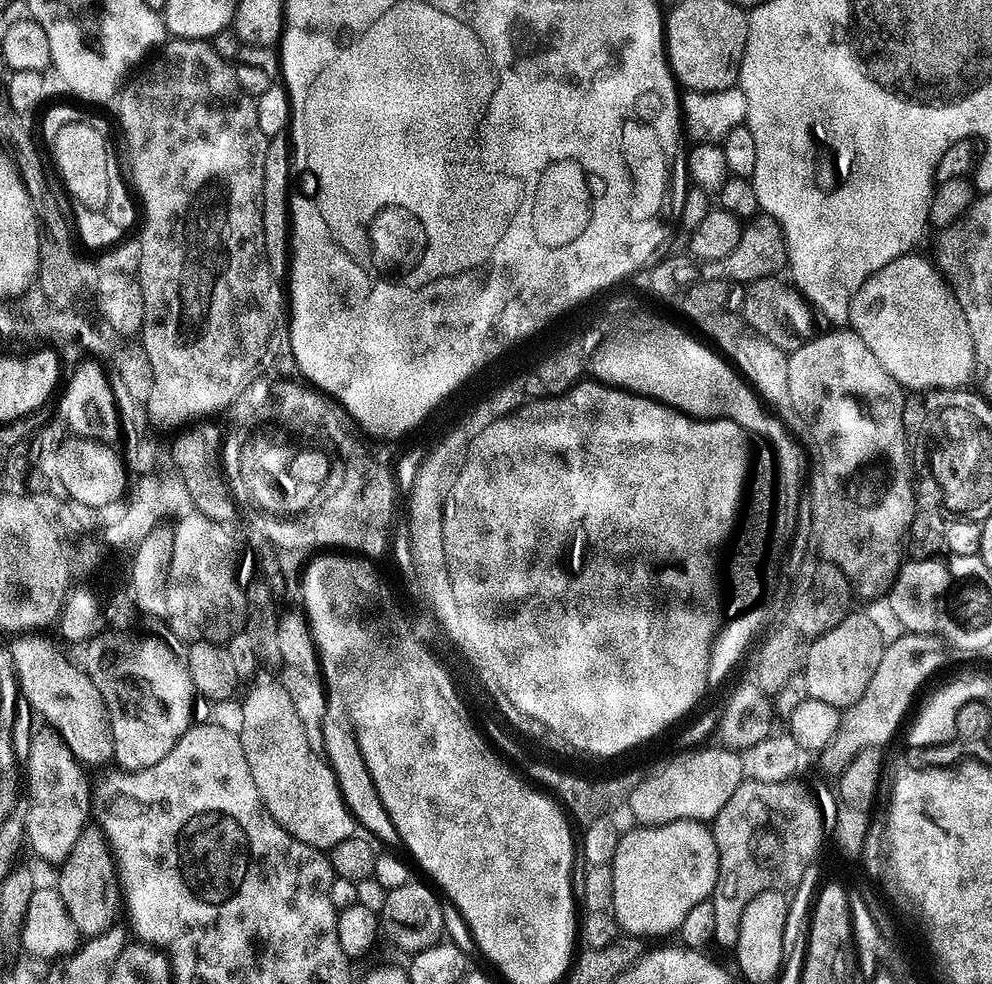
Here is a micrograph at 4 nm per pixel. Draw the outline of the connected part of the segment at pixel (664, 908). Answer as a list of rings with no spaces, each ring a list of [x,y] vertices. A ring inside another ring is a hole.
[[[675,820],[669,824],[657,824],[655,826],[636,826],[633,832],[624,832],[614,850],[614,856],[611,861],[612,877],[614,878],[614,894],[612,895],[612,907],[610,909],[616,918],[616,923],[627,935],[637,938],[645,938],[644,936],[664,936],[667,932],[675,933],[682,926],[682,918],[686,918],[686,914],[690,914],[690,910],[694,910],[694,906],[698,906],[698,902],[709,899],[716,885],[716,879],[720,871],[718,870],[718,850],[714,846],[714,838],[712,837],[712,829],[707,823],[699,820]]]

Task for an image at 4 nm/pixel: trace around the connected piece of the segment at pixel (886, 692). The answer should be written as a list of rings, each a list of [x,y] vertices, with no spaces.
[[[905,631],[894,642],[884,645],[882,662],[878,662],[878,670],[874,670],[874,678],[870,678],[870,686],[862,693],[862,698],[840,713],[838,730],[834,730],[834,738],[818,753],[820,764],[832,775],[839,778],[846,766],[862,754],[862,750],[884,748],[896,736],[916,691],[939,670],[944,664],[946,645],[938,636],[928,636],[924,632]]]

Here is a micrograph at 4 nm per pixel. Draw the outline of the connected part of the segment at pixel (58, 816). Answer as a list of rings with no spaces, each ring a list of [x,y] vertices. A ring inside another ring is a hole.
[[[67,745],[56,748],[56,752],[44,748],[44,752],[36,752],[36,756],[26,756],[26,766],[26,792],[36,799],[33,814],[26,822],[28,844],[32,852],[36,851],[53,866],[59,866],[70,854],[74,842],[78,842],[78,834],[82,834],[89,823],[92,810],[90,784],[88,788],[85,769]]]

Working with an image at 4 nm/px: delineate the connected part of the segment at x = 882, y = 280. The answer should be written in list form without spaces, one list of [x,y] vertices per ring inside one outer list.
[[[905,254],[894,258],[894,262],[890,262],[886,266],[882,266],[882,270],[878,270],[874,274],[870,274],[860,286],[856,293],[852,295],[852,301],[848,304],[848,324],[851,331],[858,334],[858,338],[862,338],[862,342],[866,342],[866,346],[870,346],[870,354],[874,354],[874,358],[878,358],[878,362],[882,362],[882,370],[886,370],[886,374],[890,374],[890,378],[894,378],[905,390],[923,390],[925,388],[958,388],[967,385],[974,376],[975,360],[973,358],[972,339],[970,338],[970,326],[966,326],[966,314],[962,314],[962,306],[958,306],[958,302],[954,298],[952,289],[948,287],[948,281],[940,274],[940,269],[936,267],[931,259],[928,260],[924,256],[916,256],[917,254]]]

